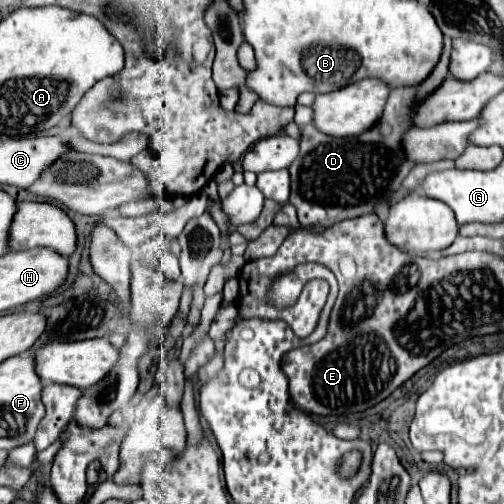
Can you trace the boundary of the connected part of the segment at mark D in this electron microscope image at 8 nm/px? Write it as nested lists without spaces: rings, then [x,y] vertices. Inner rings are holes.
[[[444,40],[444,52],[440,62],[430,72],[426,80],[414,86],[392,88],[390,98],[384,108],[384,116],[376,126],[356,138],[334,138],[318,132],[314,124],[302,128],[300,154],[288,168],[292,176],[290,202],[298,210],[298,220],[302,228],[328,228],[336,222],[358,218],[364,214],[376,214],[380,208],[390,206],[390,198],[400,190],[402,180],[416,166],[408,160],[402,136],[414,124],[412,112],[420,106],[434,90],[450,76],[450,40]]]

